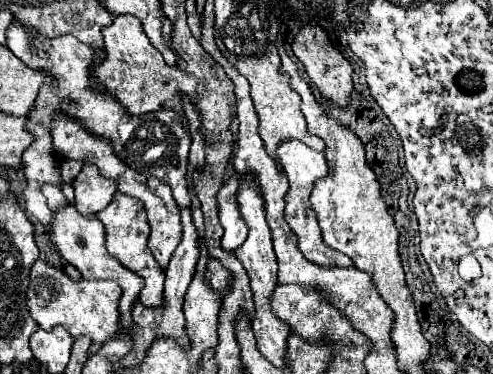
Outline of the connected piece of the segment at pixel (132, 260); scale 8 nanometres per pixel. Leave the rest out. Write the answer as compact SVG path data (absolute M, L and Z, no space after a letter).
M116 193L114 199L110 201L110 205L106 209L102 209L96 215L104 227L106 227L106 249L112 257L116 257L124 267L132 269L134 273L142 275L146 285L140 291L140 303L144 303L146 307L156 307L162 305L162 293L164 293L164 271L160 269L160 265L154 261L154 257L150 255L150 249L146 247L148 235L150 235L150 225L146 221L146 211L142 207L142 203L134 197Z

